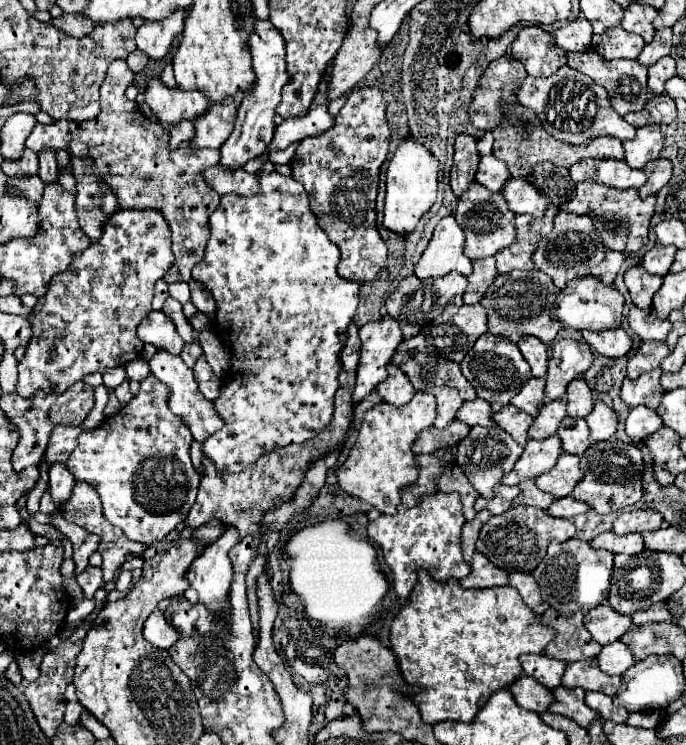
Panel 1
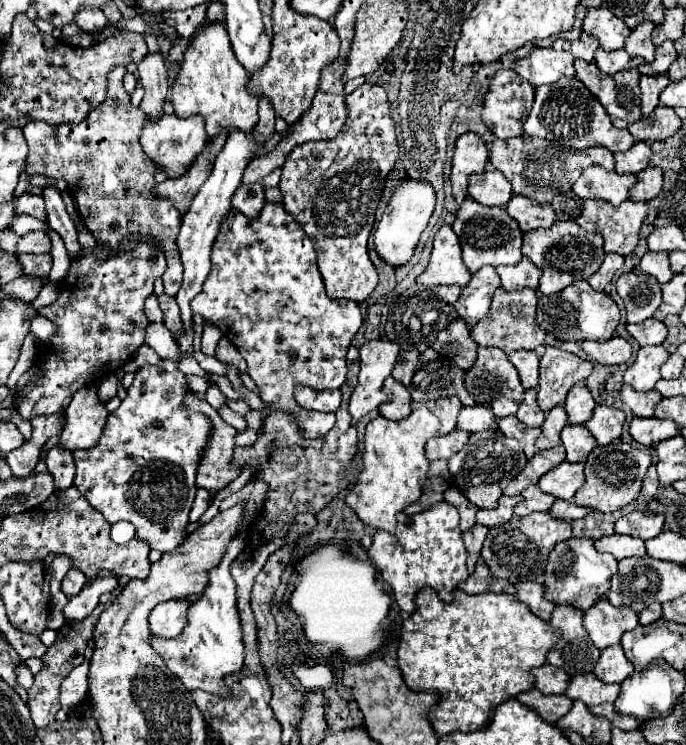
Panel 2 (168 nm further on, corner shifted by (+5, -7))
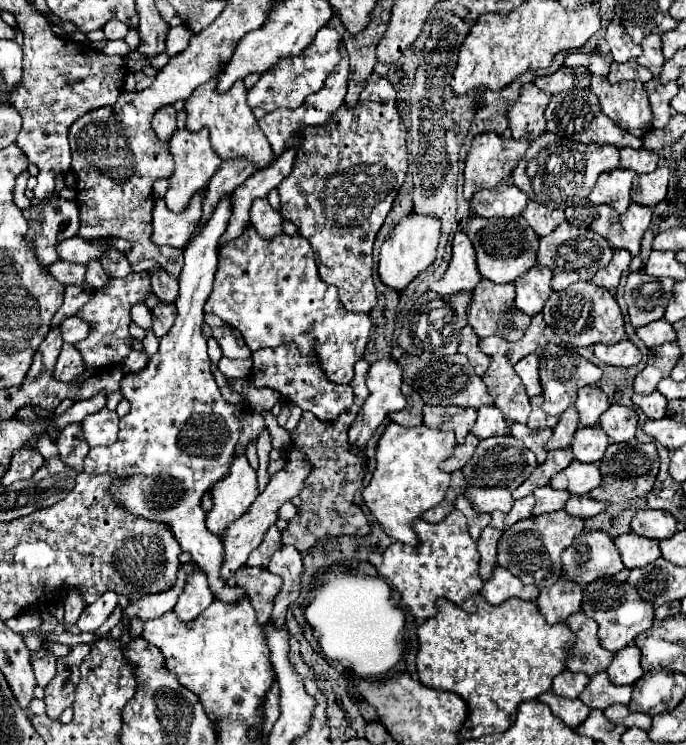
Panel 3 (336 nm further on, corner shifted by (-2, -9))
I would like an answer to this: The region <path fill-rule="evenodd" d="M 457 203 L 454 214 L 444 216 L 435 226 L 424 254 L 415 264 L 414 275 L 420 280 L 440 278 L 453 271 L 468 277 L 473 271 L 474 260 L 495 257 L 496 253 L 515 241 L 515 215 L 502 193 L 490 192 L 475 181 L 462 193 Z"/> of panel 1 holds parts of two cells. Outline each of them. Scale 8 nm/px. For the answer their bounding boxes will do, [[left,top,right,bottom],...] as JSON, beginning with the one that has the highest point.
[[454,182,516,260],[415,214,473,280]]

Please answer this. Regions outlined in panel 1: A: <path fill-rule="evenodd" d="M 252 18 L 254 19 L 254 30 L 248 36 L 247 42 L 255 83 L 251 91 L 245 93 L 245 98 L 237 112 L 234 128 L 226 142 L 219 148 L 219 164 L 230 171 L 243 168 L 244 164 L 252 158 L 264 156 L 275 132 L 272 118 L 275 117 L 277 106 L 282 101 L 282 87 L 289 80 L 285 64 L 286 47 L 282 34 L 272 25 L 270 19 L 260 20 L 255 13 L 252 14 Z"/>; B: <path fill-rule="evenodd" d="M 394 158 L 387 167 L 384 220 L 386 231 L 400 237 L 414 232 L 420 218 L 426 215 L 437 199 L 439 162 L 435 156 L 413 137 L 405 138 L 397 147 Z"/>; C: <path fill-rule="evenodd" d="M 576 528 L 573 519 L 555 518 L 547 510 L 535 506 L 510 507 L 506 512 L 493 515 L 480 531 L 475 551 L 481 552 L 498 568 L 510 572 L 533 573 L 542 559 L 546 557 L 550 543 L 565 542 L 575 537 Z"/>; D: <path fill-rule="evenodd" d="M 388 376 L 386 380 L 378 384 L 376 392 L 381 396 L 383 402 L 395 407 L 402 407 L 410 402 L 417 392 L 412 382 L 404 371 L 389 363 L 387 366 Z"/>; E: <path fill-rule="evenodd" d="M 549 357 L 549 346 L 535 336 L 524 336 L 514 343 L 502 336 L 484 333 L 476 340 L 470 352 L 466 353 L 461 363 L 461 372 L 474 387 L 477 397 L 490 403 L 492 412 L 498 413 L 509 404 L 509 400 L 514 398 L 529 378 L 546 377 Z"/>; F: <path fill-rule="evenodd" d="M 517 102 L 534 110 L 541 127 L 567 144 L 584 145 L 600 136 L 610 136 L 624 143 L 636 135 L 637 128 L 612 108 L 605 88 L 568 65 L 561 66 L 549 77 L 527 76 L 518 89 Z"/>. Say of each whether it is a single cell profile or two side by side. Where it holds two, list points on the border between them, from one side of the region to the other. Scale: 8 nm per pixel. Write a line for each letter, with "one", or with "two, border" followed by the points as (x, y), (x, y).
A: one
B: one
C: one
D: one
E: two, border (517, 343), (518, 350), (529, 366), (532, 376)
F: one

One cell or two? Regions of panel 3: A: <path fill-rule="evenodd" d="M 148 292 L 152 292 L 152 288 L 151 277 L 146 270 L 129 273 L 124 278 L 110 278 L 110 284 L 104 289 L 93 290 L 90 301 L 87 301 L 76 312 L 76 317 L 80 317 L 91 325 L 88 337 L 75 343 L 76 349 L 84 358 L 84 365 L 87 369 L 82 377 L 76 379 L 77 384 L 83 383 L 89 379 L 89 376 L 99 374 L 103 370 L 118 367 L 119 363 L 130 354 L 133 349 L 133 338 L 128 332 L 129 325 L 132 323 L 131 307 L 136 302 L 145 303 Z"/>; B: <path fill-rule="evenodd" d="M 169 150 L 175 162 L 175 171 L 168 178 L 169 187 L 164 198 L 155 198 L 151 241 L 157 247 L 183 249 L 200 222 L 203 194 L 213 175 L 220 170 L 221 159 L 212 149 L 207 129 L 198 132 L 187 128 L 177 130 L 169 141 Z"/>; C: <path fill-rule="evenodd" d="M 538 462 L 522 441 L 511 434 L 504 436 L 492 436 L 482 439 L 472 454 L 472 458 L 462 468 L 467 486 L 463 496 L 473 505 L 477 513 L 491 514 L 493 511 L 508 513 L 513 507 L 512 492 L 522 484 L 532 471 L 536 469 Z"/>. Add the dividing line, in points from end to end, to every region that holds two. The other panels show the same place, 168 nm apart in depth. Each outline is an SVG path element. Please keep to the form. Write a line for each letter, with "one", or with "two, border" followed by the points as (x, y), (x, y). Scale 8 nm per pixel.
A: one
B: two, border (204, 190), (201, 189), (180, 212), (171, 210), (163, 198)
C: one

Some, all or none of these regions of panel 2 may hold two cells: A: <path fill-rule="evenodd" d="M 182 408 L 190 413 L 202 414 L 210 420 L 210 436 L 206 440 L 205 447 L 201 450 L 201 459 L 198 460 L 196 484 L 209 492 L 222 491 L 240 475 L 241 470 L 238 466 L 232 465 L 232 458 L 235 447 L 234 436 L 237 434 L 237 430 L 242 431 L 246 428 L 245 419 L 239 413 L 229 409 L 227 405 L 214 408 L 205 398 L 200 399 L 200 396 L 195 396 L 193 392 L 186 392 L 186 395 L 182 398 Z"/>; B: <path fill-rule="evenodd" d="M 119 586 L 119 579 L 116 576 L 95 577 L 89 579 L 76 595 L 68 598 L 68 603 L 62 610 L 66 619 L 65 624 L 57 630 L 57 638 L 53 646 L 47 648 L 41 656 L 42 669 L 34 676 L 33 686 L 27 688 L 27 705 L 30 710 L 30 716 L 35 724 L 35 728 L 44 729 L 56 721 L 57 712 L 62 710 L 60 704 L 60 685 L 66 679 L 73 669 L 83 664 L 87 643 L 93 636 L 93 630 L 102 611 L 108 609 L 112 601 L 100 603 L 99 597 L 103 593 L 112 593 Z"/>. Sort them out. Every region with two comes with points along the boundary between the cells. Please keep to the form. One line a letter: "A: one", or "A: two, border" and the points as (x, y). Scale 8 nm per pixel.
A: two, border (216, 408), (217, 413), (236, 430)
B: two, border (99, 602), (83, 618), (79, 620), (66, 620)

